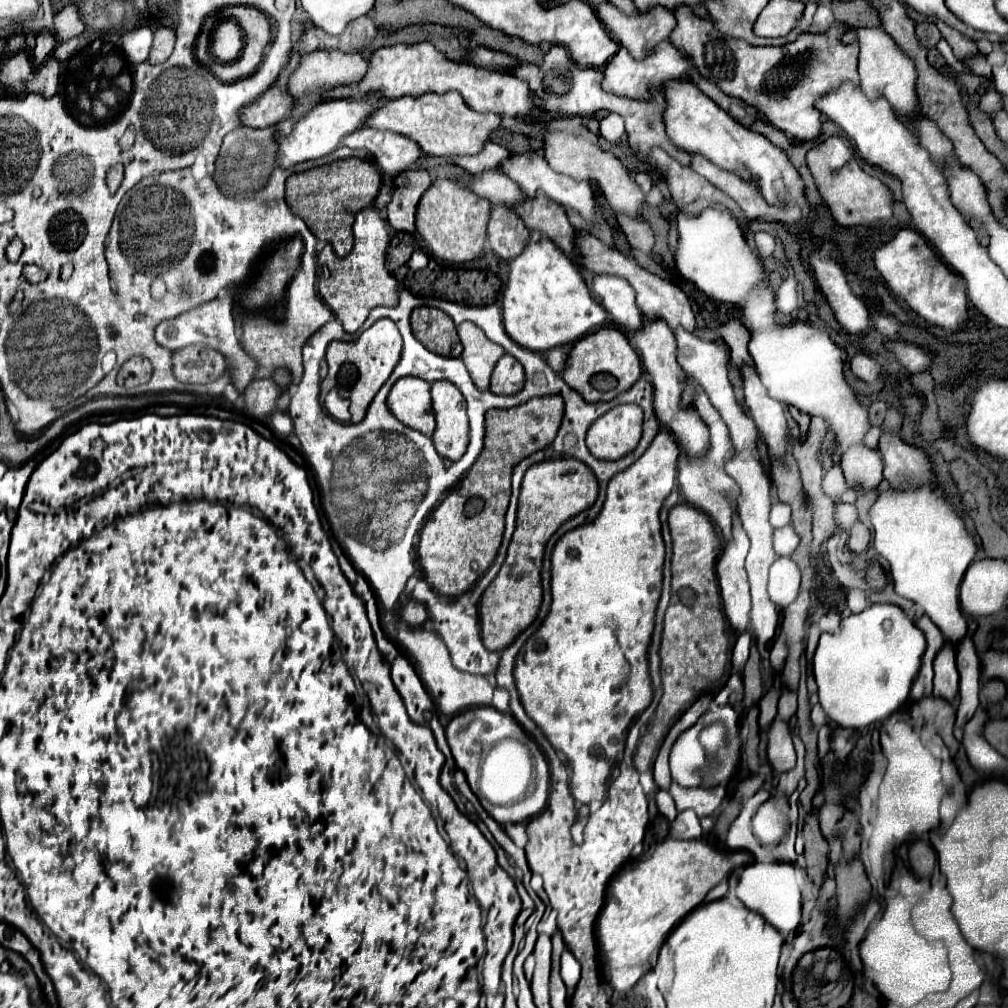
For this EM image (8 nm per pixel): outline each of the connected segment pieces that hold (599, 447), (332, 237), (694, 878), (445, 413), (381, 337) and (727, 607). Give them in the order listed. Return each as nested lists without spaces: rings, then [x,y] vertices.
[[[618,404],[590,424],[586,446],[596,458],[618,460],[636,448],[640,434],[642,408],[638,404]]]
[[[346,158],[320,168],[292,174],[286,180],[286,202],[292,214],[302,218],[318,240],[332,244],[336,256],[346,256],[354,242],[352,238],[354,216],[370,202],[374,202],[380,186],[382,176],[376,166],[372,166],[368,160]]]
[[[666,836],[662,842],[656,844],[650,856],[642,854],[640,858],[630,860],[624,864],[618,874],[608,884],[606,902],[602,912],[596,920],[596,942],[598,942],[598,962],[600,962],[600,976],[612,990],[630,990],[656,962],[656,956],[668,938],[668,934],[690,914],[698,908],[704,896],[718,886],[736,866],[750,864],[752,858],[748,852],[716,852],[712,846],[704,844],[702,840],[676,840]]]
[[[446,380],[432,382],[432,410],[436,416],[436,430],[432,442],[436,452],[448,460],[460,460],[466,450],[468,416],[466,402],[460,390]]]
[[[390,318],[376,320],[354,342],[330,342],[328,350],[326,350],[328,376],[322,382],[320,400],[324,402],[328,392],[332,388],[338,388],[342,392],[342,396],[346,396],[350,400],[350,414],[352,414],[350,422],[362,420],[370,400],[376,396],[376,392],[386,382],[386,378],[392,374],[394,364],[398,364],[400,350],[402,350],[402,336]]]
[[[734,520],[732,542],[724,548],[716,566],[716,574],[720,582],[724,614],[730,630],[736,636],[746,632],[748,612],[750,612],[750,590],[744,572],[744,558],[748,554],[748,546],[750,542],[742,532],[740,520]]]

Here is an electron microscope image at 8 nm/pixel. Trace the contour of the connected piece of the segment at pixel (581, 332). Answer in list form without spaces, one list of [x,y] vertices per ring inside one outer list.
[[[530,232],[530,240],[526,242],[522,254],[518,254],[516,258],[512,258],[508,262],[508,282],[506,282],[506,290],[502,292],[502,320],[504,320],[504,328],[508,332],[508,336],[534,352],[544,352],[550,350],[554,346],[562,346],[562,344],[572,344],[574,340],[582,338],[588,334],[588,330],[596,330],[604,324],[606,320],[606,310],[592,300],[590,290],[578,270],[576,264],[572,264],[572,260],[560,250],[556,248],[556,244],[550,244],[550,240],[542,240],[542,236],[538,236],[538,232]]]

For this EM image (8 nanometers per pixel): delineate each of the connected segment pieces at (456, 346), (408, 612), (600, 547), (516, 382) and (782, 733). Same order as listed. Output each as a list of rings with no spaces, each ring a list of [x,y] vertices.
[[[420,306],[412,310],[410,326],[414,336],[434,354],[460,356],[462,344],[456,334],[456,324],[438,308]]]
[[[413,599],[400,610],[400,618],[408,624],[408,626],[422,626],[428,620],[428,612],[426,606],[422,602],[414,602]]]
[[[660,430],[652,444],[648,446],[648,450],[626,470],[618,472],[616,476],[610,478],[608,488],[606,488],[606,500],[604,506],[600,510],[600,514],[590,522],[590,524],[582,524],[570,532],[566,532],[554,546],[550,562],[550,592],[552,592],[552,604],[550,604],[550,612],[548,616],[542,620],[540,630],[536,630],[528,642],[524,644],[524,648],[518,652],[516,656],[516,664],[514,664],[514,682],[516,682],[516,690],[520,694],[520,702],[524,706],[524,710],[528,712],[528,716],[538,724],[538,728],[544,732],[544,736],[548,738],[548,742],[566,756],[568,764],[570,764],[570,792],[574,796],[576,802],[580,804],[590,804],[594,802],[602,802],[606,796],[606,780],[610,776],[610,770],[616,762],[618,752],[622,752],[624,748],[624,732],[628,732],[632,720],[636,714],[640,714],[652,700],[652,686],[650,686],[650,678],[648,678],[648,660],[646,660],[646,650],[650,644],[650,636],[654,630],[654,614],[656,614],[656,604],[660,598],[660,588],[662,588],[662,568],[664,568],[664,540],[660,534],[660,506],[664,502],[664,498],[672,492],[674,482],[676,482],[676,460],[678,460],[678,446],[672,440],[672,436],[666,430]]]
[[[504,354],[490,376],[490,392],[494,394],[514,394],[524,384],[524,368],[522,364],[512,358],[510,354]]]
[[[776,718],[766,732],[766,740],[768,740],[768,760],[770,760],[772,768],[778,774],[794,768],[796,752],[792,746],[788,724],[784,724],[780,718]]]

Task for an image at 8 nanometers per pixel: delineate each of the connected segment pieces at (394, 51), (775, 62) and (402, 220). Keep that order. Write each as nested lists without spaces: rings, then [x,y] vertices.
[[[422,42],[416,46],[396,44],[390,48],[380,48],[370,58],[370,68],[362,82],[354,86],[340,86],[328,92],[328,98],[362,98],[370,92],[378,92],[386,100],[394,100],[400,96],[420,96],[426,92],[442,94],[446,90],[458,90],[466,104],[480,114],[494,112],[500,116],[528,116],[534,108],[534,98],[530,94],[530,88],[524,80],[504,74],[504,72],[490,72],[482,68],[474,68],[466,62],[452,62],[444,58],[442,52],[438,52],[432,44]]]
[[[686,6],[678,8],[678,12],[674,12],[674,14],[676,14],[678,24],[674,28],[676,32],[670,34],[670,42],[696,64],[700,76],[714,82],[724,94],[736,96],[736,98],[744,100],[746,104],[752,104],[760,114],[764,114],[764,118],[774,128],[778,128],[780,132],[784,132],[786,136],[798,140],[798,142],[816,142],[816,144],[822,142],[822,112],[816,110],[816,102],[822,96],[826,96],[828,92],[838,88],[842,82],[852,82],[854,86],[860,84],[860,80],[858,80],[860,44],[858,44],[858,40],[852,40],[848,44],[844,42],[846,30],[850,30],[850,26],[846,26],[846,24],[834,24],[822,34],[800,34],[794,42],[788,42],[784,46],[750,48],[750,44],[742,44],[742,40],[728,40],[726,36],[718,34],[710,20],[696,16]]]
[[[404,170],[394,176],[392,198],[386,206],[388,224],[400,232],[414,232],[414,212],[432,178],[426,170]]]

